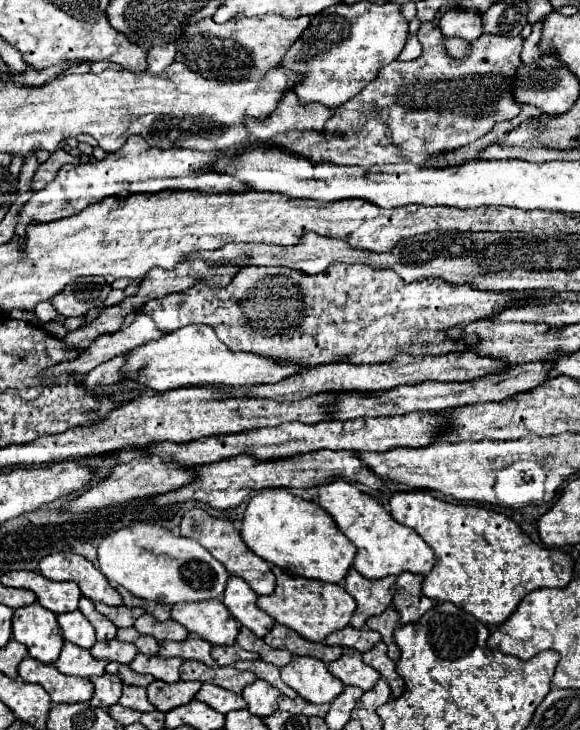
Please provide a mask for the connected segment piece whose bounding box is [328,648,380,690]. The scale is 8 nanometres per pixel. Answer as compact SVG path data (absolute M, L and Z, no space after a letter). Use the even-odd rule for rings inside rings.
M344 648L344 654L340 660L334 660L328 670L340 678L346 686L358 686L362 690L374 688L374 684L380 680L380 674L362 662L362 654L352 648Z

